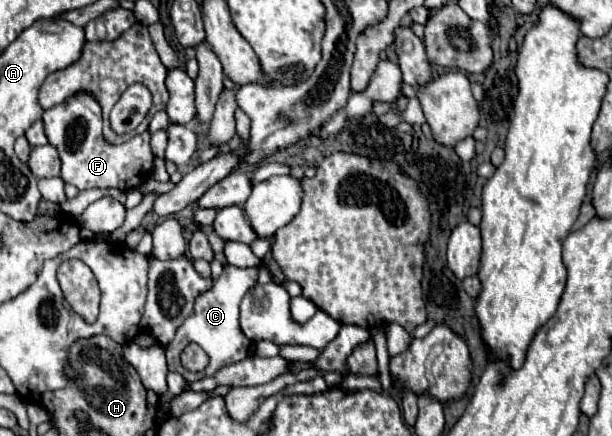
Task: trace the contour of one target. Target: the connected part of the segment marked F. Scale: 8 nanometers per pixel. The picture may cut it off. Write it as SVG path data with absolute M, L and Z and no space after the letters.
M78 91L64 103L44 111L48 141L58 149L62 159L62 179L78 189L122 189L130 191L142 185L152 171L154 155L150 151L150 131L134 135L124 145L108 145L102 137L102 107L94 95Z

